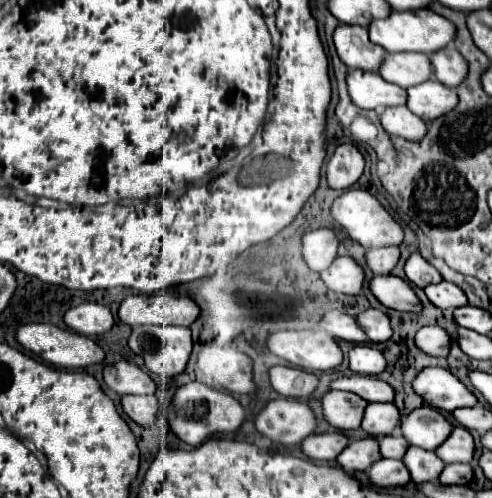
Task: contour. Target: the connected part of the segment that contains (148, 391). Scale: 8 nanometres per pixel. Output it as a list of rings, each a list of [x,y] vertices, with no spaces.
[[[128,361],[106,365],[104,383],[118,395],[154,395],[158,391],[156,381],[138,365]]]

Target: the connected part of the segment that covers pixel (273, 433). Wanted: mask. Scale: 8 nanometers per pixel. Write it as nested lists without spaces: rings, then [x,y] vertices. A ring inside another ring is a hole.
[[[274,399],[254,419],[256,431],[280,445],[298,445],[316,429],[312,409],[296,399]]]

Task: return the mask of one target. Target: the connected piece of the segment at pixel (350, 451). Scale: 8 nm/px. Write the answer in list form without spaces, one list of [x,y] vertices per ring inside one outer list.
[[[360,439],[350,441],[346,449],[336,457],[336,463],[346,471],[366,471],[374,461],[380,459],[380,453],[376,453],[376,439]]]

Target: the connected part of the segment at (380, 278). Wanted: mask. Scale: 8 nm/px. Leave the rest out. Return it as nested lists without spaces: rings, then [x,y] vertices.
[[[374,275],[370,279],[372,295],[386,307],[398,311],[420,311],[422,305],[412,287],[394,275]]]

